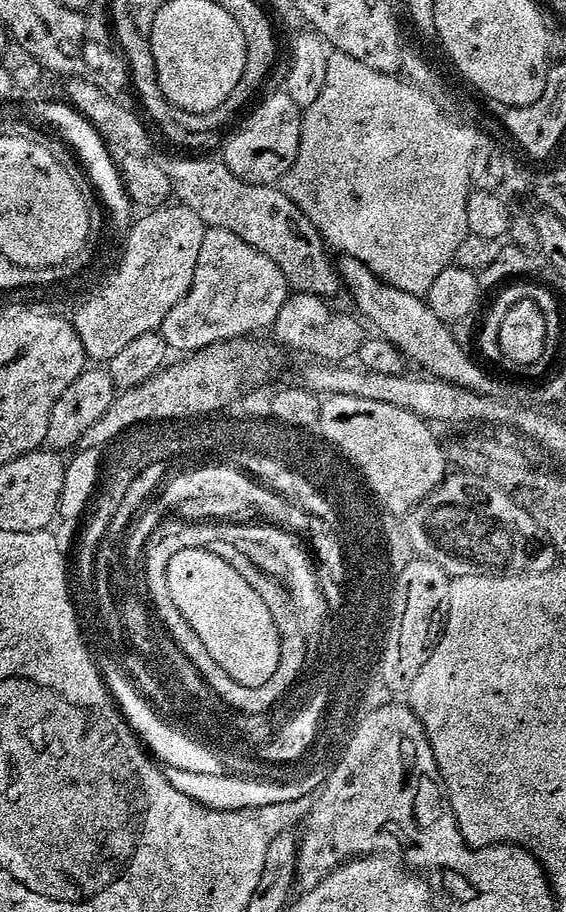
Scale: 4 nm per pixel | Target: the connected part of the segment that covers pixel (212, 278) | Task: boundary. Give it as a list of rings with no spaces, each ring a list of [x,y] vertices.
[[[209,229],[201,246],[188,295],[184,297],[181,303],[176,305],[172,311],[172,316],[178,318],[180,329],[190,332],[194,330],[196,321],[200,318],[210,316],[212,312],[230,312],[230,314],[236,314],[236,322],[240,322],[240,326],[249,328],[252,334],[256,334],[264,328],[275,327],[278,311],[285,305],[289,295],[288,279],[285,278],[282,270],[272,259],[266,258],[260,251],[254,250],[248,243],[238,239],[236,235],[220,229]]]

